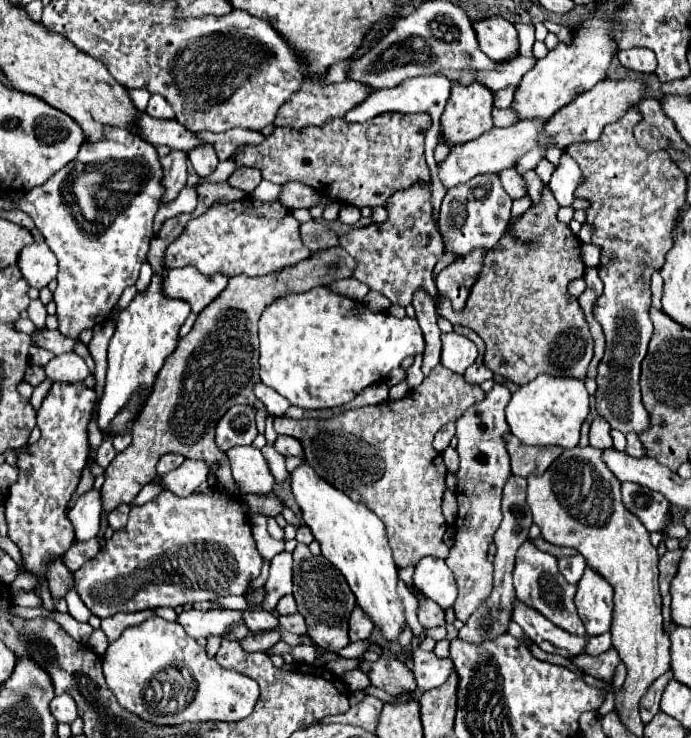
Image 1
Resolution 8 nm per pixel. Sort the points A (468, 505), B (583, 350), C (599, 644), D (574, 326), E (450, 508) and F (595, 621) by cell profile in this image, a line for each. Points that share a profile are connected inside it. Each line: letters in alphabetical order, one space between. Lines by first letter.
A
B D
C
E
F

